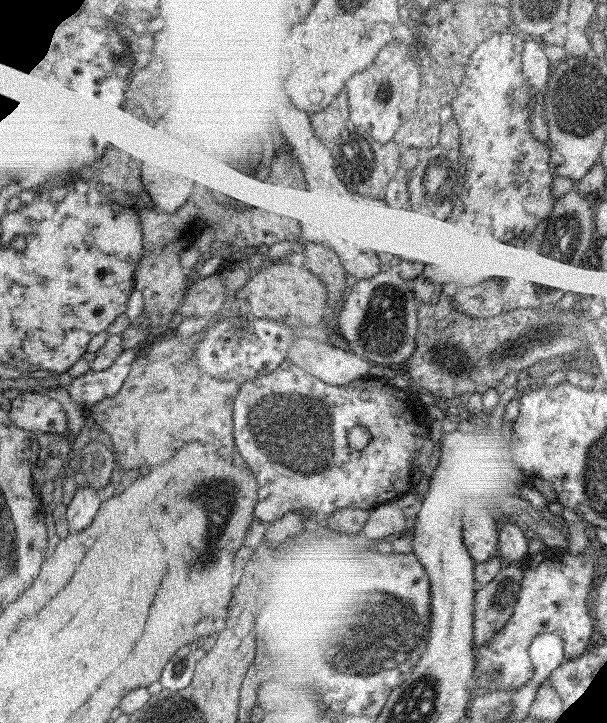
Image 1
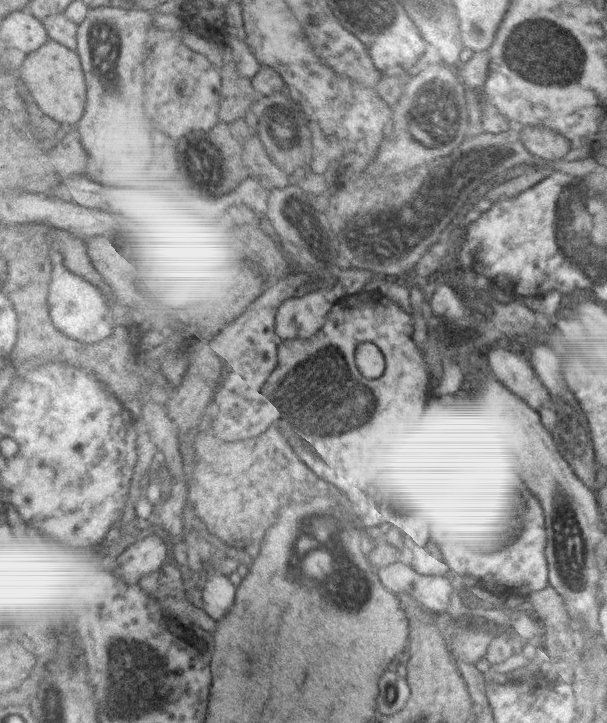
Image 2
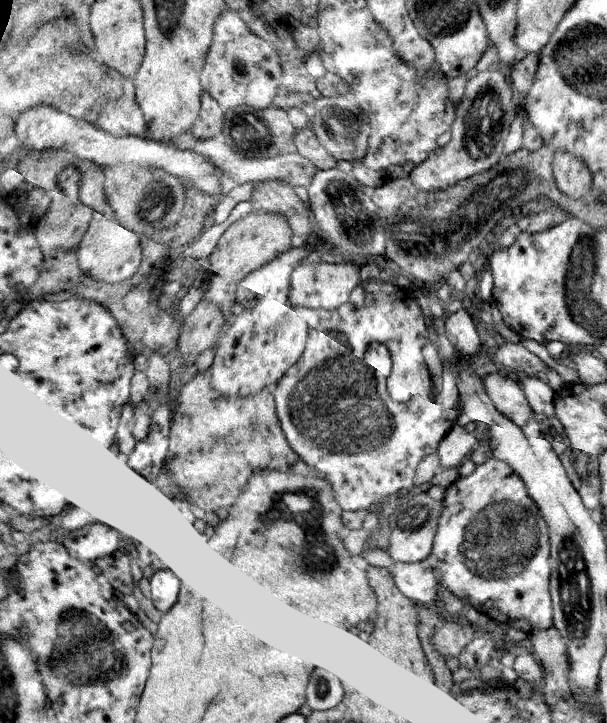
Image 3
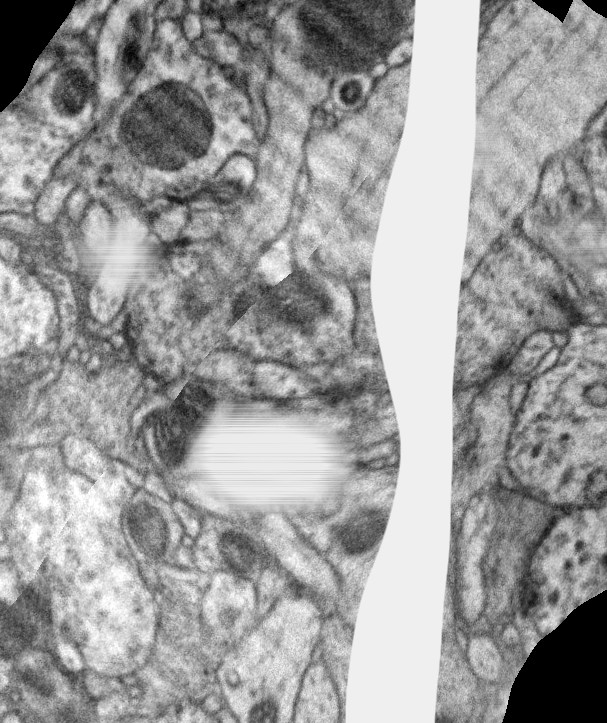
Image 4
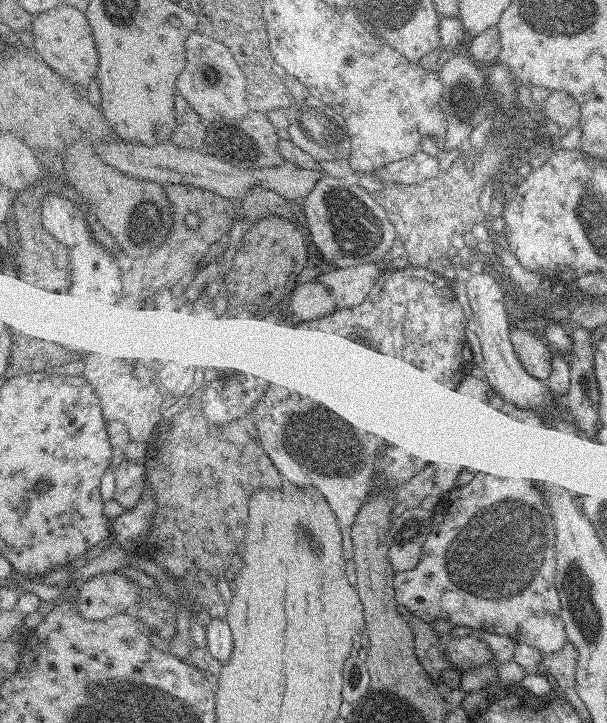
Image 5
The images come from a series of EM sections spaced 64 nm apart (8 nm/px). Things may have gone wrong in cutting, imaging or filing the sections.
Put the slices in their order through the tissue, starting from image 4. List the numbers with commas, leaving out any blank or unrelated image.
4, 5, 1, 3, 2

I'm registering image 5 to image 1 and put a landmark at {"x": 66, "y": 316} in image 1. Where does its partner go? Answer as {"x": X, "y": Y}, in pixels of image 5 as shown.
{"x": 65, "y": 489}

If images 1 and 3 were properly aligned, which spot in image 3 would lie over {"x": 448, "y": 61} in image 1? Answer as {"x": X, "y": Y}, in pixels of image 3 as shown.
{"x": 293, "y": 21}

